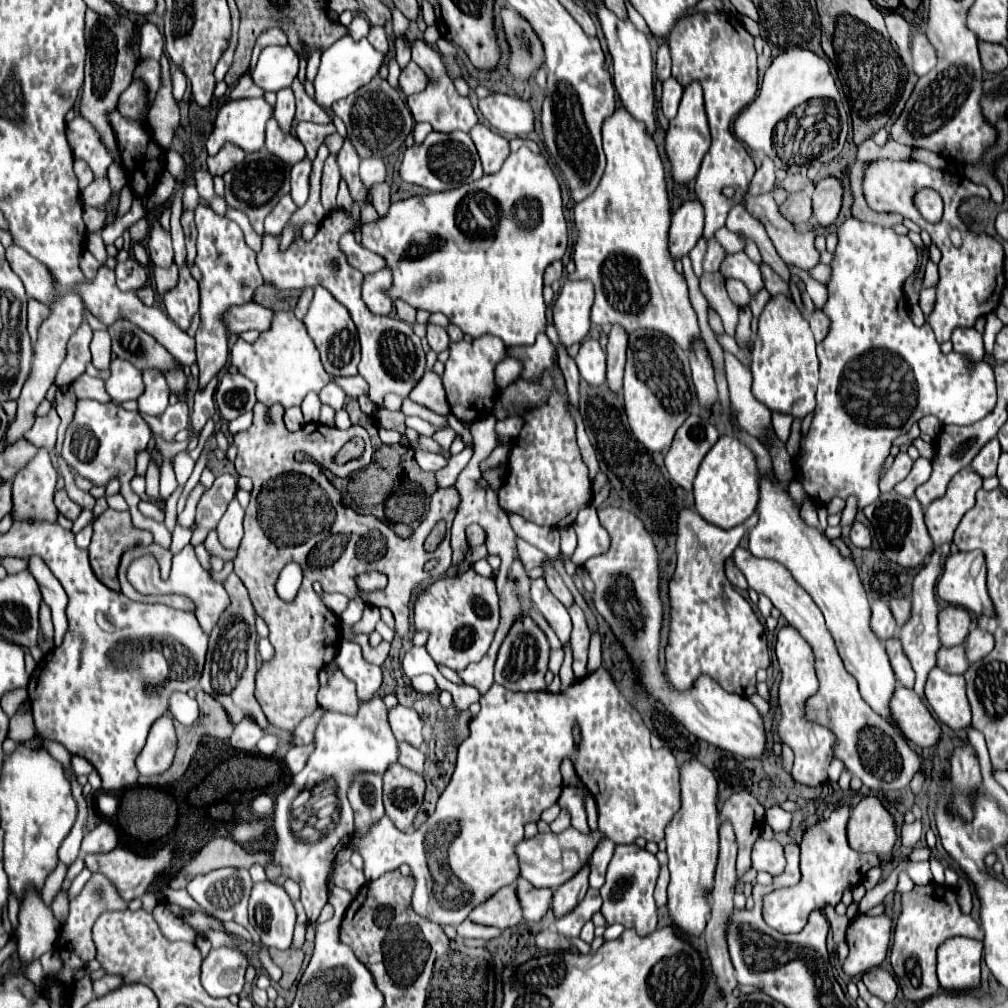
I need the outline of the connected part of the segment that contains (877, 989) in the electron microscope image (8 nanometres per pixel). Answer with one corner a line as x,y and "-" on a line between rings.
874,967
870,971
866,971
862,975
862,981
864,985
868,987
868,991
876,997
880,997
884,1003
890,1003
894,1001
896,993
898,993
898,983
896,979
892,977
892,973
888,973
886,969
882,967

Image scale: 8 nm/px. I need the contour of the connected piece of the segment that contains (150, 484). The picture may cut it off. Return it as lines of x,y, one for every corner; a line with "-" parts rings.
151,460
148,465
148,473
146,473
146,493
148,493
150,497
156,497
156,499
160,499
158,479
160,479
160,471
158,471
158,467
156,467

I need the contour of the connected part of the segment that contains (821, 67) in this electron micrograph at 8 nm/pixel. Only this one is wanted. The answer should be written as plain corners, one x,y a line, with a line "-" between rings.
790,49
790,51
780,53
778,57
772,59
772,65
766,69
762,87
760,87
756,99
752,103
748,103
748,107
744,107
744,111
740,111
740,115
736,117
736,121
734,121
736,139
742,141
744,145
748,145
752,151
762,151
770,159
778,159
778,155
774,151
774,141
772,141
776,123
788,117
788,113
792,111
792,105
804,105
814,97
832,99
836,103
840,101
840,95
838,95
832,75
830,75
828,63
822,57
818,57
816,53
804,51
804,49

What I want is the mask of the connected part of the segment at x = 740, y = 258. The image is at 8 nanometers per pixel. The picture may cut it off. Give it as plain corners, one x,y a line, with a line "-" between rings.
742,253
728,255
728,259
722,265
722,273
728,279
740,279
748,287
748,291
752,295
758,293
764,287
760,265
756,265
754,261
750,261
748,255
742,255

